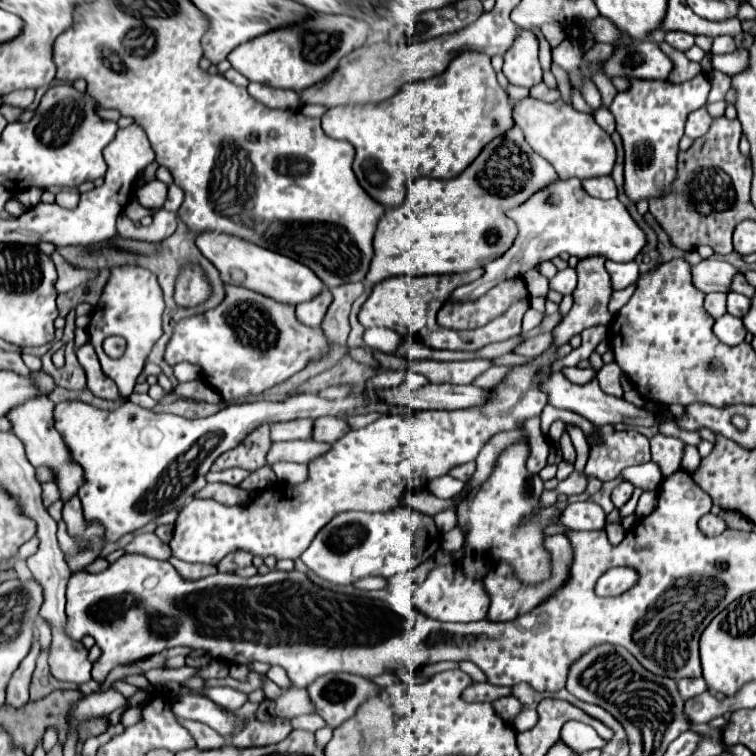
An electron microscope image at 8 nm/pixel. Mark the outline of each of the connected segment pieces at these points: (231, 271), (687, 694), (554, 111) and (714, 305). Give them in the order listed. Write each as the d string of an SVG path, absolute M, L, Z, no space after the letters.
M204 232L204 234L196 236L196 246L218 268L224 284L244 286L248 290L254 290L258 294L264 294L264 296L284 302L284 304L296 306L326 288L322 284L322 280L308 266L304 266L288 256L282 256L282 254L276 254L262 246L256 246L248 240L242 240L238 236L230 236L224 232Z
M682 678L682 680L678 680L678 690L684 700L690 700L690 698L696 698L702 692L706 692L708 686L706 686L704 678Z
M530 96L522 98L512 106L512 118L514 124L524 132L524 138L528 140L532 150L546 158L562 180L568 180L572 176L584 180L592 176L606 176L612 172L616 148L610 136L594 122L590 114L576 112L562 98L556 102L542 102Z
M722 292L706 294L706 298L704 298L704 308L706 308L706 312L708 312L712 318L726 314L726 294L722 294Z

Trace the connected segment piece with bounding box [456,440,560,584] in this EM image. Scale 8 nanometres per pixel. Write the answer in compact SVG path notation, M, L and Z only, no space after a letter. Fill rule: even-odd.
M518 440L514 442L512 446L508 446L496 460L496 466L490 474L490 478L480 486L476 488L466 500L462 500L458 504L458 518L460 518L460 526L464 528L466 532L466 546L476 550L476 552L492 552L492 558L494 560L506 560L508 564L512 564L512 568L516 570L516 576L526 582L526 584L536 584L540 580L546 580L550 576L550 556L548 552L544 550L542 542L544 542L544 534L542 530L546 528L548 520L552 518L558 518L560 512L550 506L550 508L542 508L538 510L538 502L540 502L540 494L544 490L544 484L540 480L540 476L532 476L528 470L526 470L526 460L528 460L528 454L530 454L530 446L528 446L528 440ZM532 510L538 510L536 516L524 524L524 526L518 526L520 520L530 514Z

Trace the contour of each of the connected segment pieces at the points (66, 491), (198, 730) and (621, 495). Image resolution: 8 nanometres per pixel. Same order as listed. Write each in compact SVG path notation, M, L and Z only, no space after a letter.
M40 396L36 400L30 400L28 404L22 404L20 408L14 408L8 414L8 420L12 422L12 432L22 440L30 464L34 468L38 466L50 468L54 472L54 482L60 490L60 500L68 502L72 496L78 494L80 486L84 484L84 472L82 472L82 466L74 462L74 458L70 456L62 436L56 432L52 410L54 410L54 402L50 402L48 396Z
M178 718L178 722L192 734L192 738L196 740L196 748L198 750L212 750L212 748L220 748L224 744L230 744L228 738L220 736L216 730L208 728L206 724L194 722L194 720L186 720L186 718Z
M622 482L622 484L618 484L618 486L612 490L612 502L614 502L614 506L620 508L622 504L626 504L626 502L630 500L632 492L634 492L634 486L632 486L630 482Z

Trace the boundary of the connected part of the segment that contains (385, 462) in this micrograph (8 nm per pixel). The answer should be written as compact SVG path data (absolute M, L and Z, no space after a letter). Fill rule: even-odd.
M588 256L584 260L578 260L576 272L578 272L578 286L574 290L574 306L572 310L562 318L562 322L552 330L552 344L534 360L516 366L510 370L498 386L494 386L490 392L490 398L486 404L476 408L460 408L460 410L432 410L432 412L414 412L412 416L382 416L380 420L350 430L346 436L342 436L338 442L332 444L332 450L314 462L310 462L310 476L304 484L290 486L290 484L274 484L258 494L258 498L246 506L224 506L216 500L192 500L188 506L182 508L182 512L176 518L174 524L174 536L170 540L172 554L184 562L200 562L200 564L218 564L228 552L232 550L248 550L254 556L270 556L274 554L280 558L296 560L314 540L318 530L326 526L336 514L348 512L348 510L364 510L364 512L386 512L402 504L404 492L408 486L426 486L430 480L448 474L448 470L456 464L464 464L476 458L476 454L482 450L482 444L490 436L502 430L514 430L518 422L524 422L532 416L540 416L544 406L548 404L548 394L540 392L540 384L550 374L550 366L556 360L556 352L562 344L566 344L574 334L580 334L584 328L590 328L594 324L608 324L608 300L612 294L610 276L604 268L606 256Z

